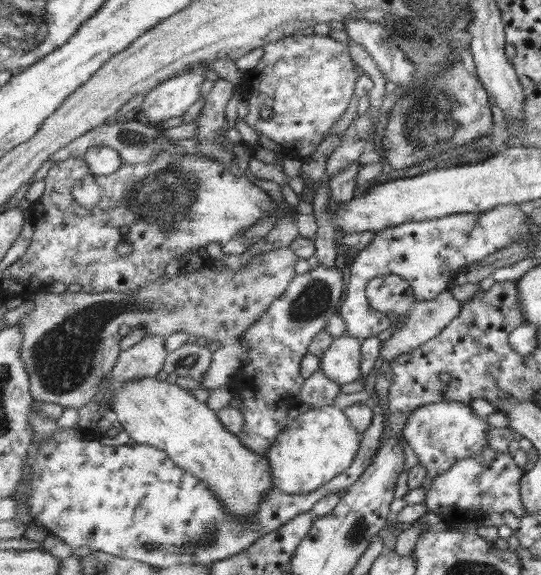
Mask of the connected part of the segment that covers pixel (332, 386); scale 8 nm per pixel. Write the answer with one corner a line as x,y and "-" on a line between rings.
319,368
313,376
306,378
299,401
310,405
311,408
323,409
325,406
335,405
335,398
341,393
341,383
331,379
323,369

